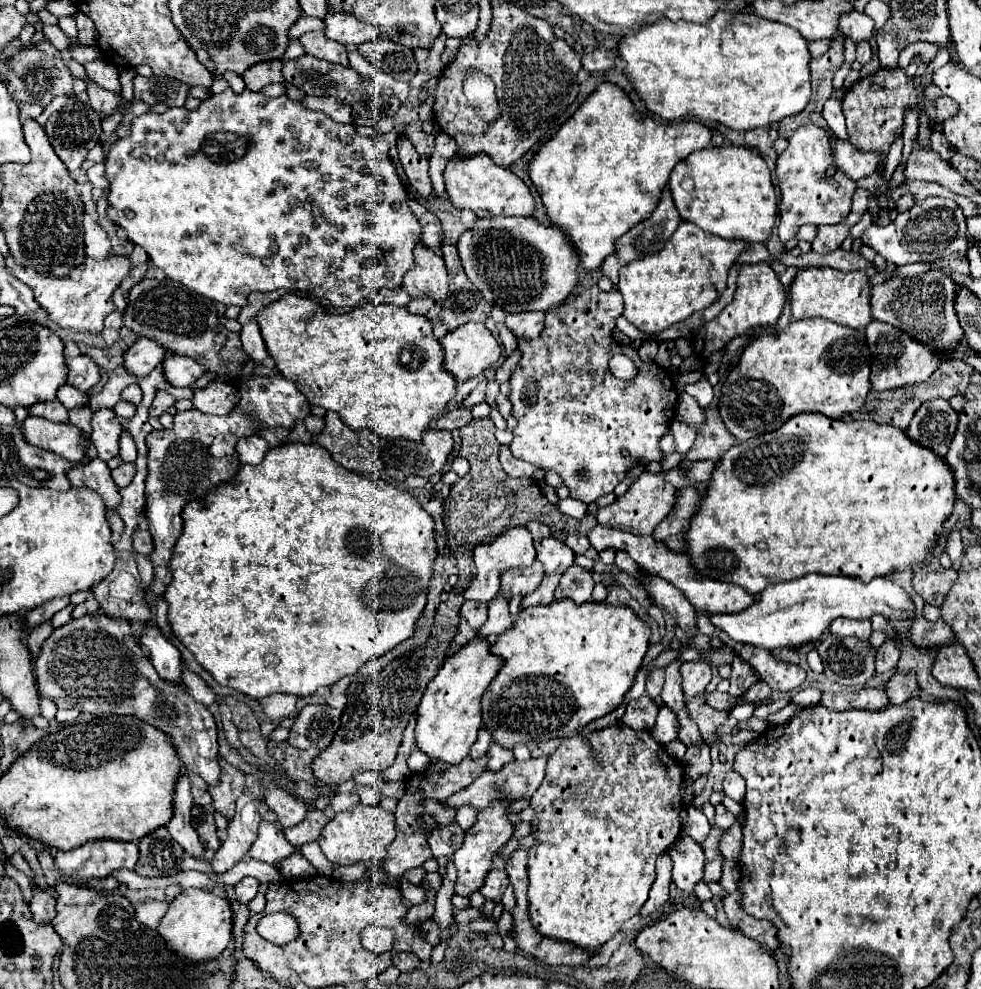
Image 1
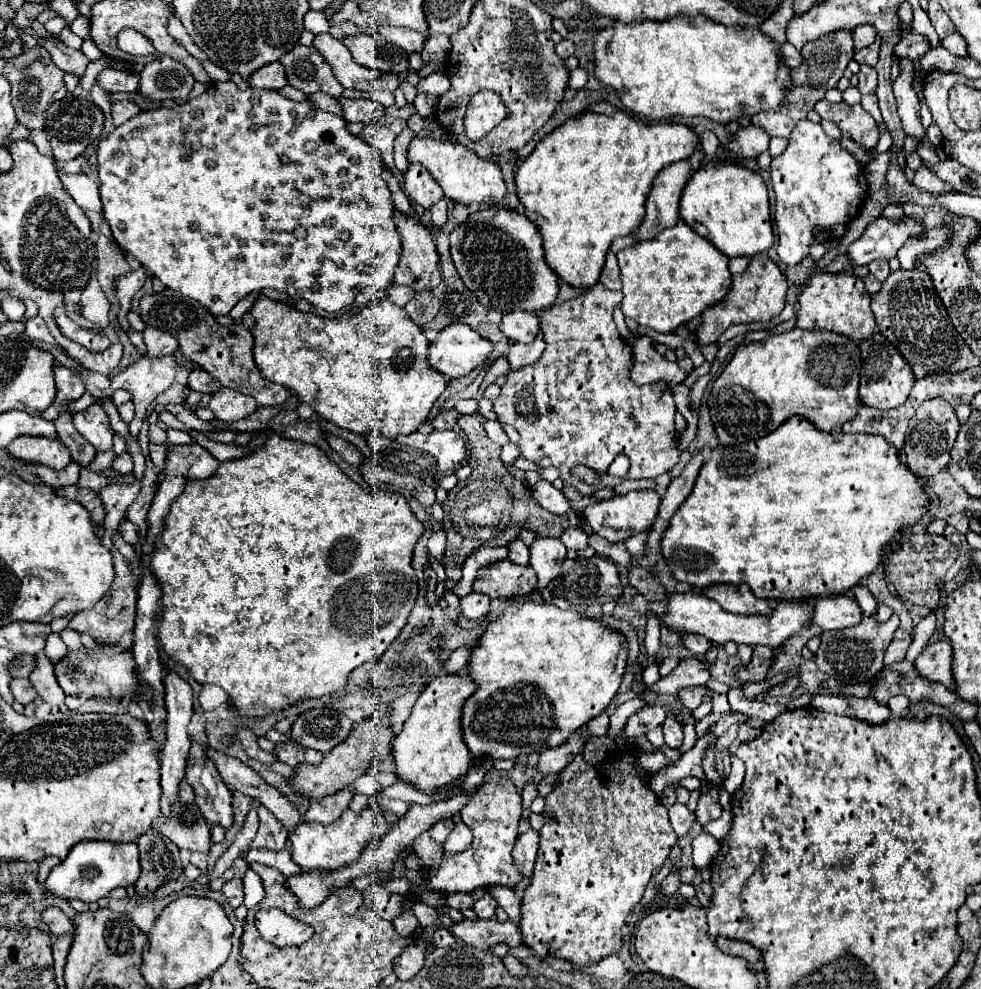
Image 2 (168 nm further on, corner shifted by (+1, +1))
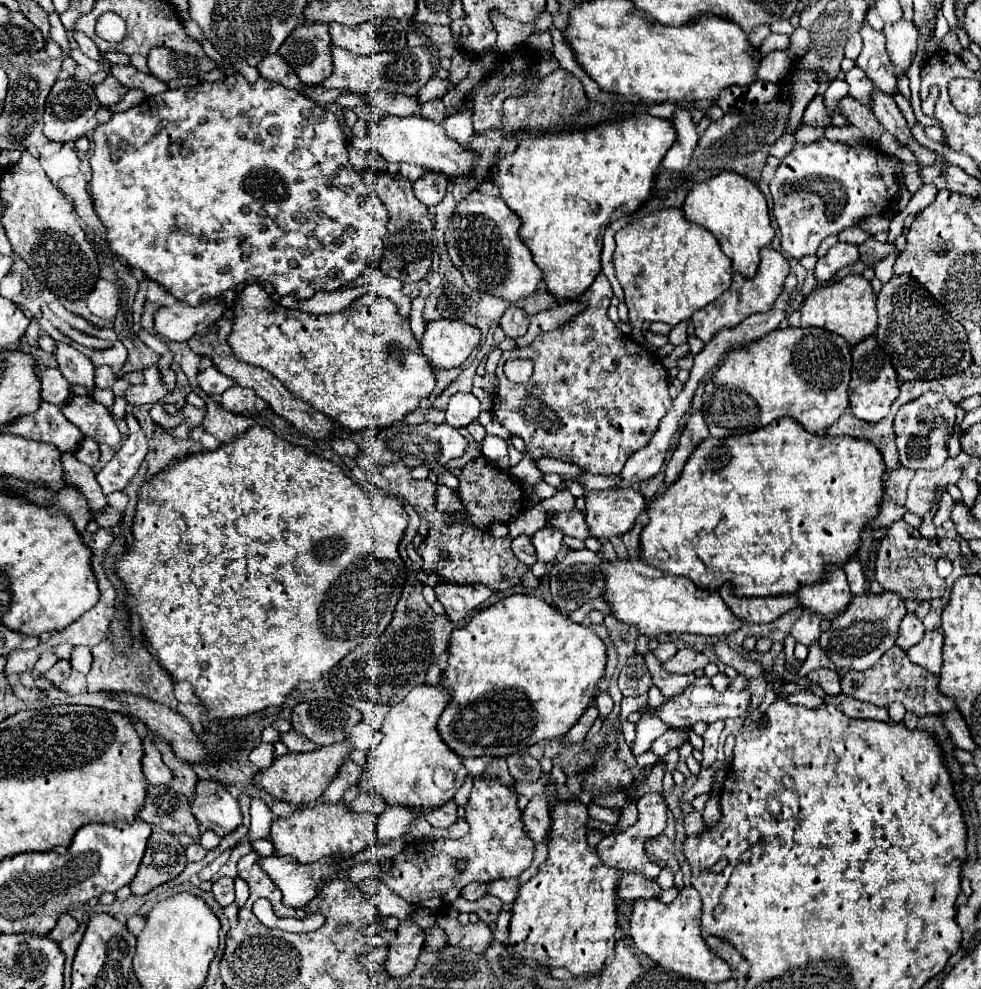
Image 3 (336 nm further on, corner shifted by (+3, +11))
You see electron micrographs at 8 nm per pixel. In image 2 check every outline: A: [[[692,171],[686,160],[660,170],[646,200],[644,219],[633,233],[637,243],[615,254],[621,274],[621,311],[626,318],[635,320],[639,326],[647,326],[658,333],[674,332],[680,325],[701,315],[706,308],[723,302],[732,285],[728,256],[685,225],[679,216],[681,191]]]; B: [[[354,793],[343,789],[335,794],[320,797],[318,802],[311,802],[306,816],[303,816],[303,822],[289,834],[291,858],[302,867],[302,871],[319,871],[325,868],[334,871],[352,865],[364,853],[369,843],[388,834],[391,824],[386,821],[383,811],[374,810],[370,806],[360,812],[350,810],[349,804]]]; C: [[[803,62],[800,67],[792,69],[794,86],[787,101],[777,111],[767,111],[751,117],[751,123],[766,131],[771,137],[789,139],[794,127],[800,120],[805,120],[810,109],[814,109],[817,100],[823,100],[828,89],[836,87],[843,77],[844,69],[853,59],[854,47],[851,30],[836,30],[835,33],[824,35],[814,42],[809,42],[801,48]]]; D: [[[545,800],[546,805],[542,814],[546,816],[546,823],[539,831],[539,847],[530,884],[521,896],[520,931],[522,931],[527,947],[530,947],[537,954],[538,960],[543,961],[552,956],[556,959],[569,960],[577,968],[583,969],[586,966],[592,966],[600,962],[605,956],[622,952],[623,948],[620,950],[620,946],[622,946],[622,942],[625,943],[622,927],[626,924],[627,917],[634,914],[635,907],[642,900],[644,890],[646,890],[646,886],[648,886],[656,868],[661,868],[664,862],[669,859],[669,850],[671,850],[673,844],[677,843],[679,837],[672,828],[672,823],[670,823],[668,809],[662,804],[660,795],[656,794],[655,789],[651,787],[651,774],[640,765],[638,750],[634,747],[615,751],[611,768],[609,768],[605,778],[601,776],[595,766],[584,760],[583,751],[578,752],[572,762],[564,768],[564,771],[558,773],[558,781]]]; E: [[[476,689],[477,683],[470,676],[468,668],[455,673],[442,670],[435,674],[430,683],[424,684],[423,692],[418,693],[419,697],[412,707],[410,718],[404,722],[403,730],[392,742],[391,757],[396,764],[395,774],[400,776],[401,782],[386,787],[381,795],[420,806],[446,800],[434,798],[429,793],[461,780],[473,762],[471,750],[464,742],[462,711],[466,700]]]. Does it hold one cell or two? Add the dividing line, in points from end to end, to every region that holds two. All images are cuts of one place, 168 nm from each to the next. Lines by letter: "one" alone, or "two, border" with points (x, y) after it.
A: two, border (680, 219), (653, 238), (637, 242)
B: two, border (348, 806), (335, 821), (326, 825), (303, 821)
C: one
D: one
E: two, border (401, 780), (415, 787), (428, 794)

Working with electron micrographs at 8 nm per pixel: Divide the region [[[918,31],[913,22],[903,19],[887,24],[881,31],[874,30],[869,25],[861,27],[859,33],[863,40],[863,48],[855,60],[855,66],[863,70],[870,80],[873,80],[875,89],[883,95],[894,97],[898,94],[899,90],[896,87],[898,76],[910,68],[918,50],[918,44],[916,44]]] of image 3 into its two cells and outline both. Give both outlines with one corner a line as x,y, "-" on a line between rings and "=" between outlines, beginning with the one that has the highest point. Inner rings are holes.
903,19
887,24
881,30
885,35
887,54
898,76
910,68
916,56
918,31
913,22
=
863,25
859,31
863,48
856,58
856,67
863,70
873,80
875,89
891,97
898,94
896,84
898,75
886,51
885,35
869,25

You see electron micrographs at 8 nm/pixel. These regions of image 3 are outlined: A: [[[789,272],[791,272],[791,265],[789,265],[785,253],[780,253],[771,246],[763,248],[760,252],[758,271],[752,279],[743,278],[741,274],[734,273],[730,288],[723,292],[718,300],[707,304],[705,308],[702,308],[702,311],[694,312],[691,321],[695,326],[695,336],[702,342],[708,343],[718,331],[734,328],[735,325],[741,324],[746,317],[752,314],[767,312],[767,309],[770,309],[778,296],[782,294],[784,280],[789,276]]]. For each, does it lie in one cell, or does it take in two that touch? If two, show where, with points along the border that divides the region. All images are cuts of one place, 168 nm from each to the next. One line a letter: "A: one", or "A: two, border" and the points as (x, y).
A: one

